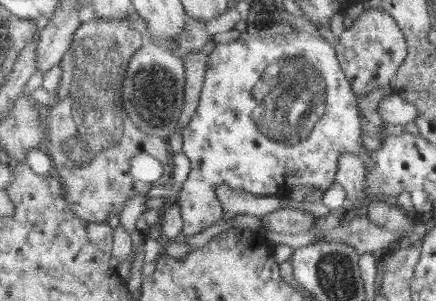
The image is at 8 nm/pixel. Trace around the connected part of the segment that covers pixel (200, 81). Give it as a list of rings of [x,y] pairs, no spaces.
[[[212,40],[206,44],[206,47],[202,47],[202,49],[198,49],[198,51],[194,51],[194,53],[183,58],[186,66],[186,98],[176,132],[183,130],[198,109],[204,90],[203,86],[207,73],[206,64],[209,64],[210,55],[216,47],[217,43]]]

